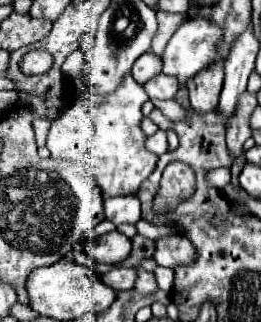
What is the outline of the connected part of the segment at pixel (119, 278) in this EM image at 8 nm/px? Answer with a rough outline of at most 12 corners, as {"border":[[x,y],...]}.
{"border":[[111,268],[101,280],[119,290],[135,286],[133,268]]}

